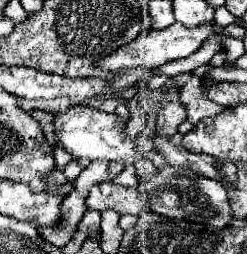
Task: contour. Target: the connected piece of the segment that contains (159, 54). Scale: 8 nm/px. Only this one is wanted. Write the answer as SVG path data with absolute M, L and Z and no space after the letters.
M173 23L171 27L165 29L147 29L145 33L141 33L139 37L135 37L131 43L119 47L119 51L103 57L99 61L99 65L105 71L125 71L125 69L135 69L135 67L145 67L145 69L155 69L167 61L175 61L181 57L189 57L193 51L197 51L201 47L201 43L209 37L211 33L211 25L203 25L203 27L195 27L195 29L187 29L181 23Z

